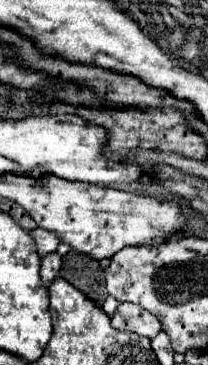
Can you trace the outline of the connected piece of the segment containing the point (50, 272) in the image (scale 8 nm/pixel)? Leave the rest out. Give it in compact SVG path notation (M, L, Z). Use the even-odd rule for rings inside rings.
M50 253L50 255L42 257L40 275L42 275L42 281L46 285L50 285L60 275L60 269L62 269L62 257L58 253Z

